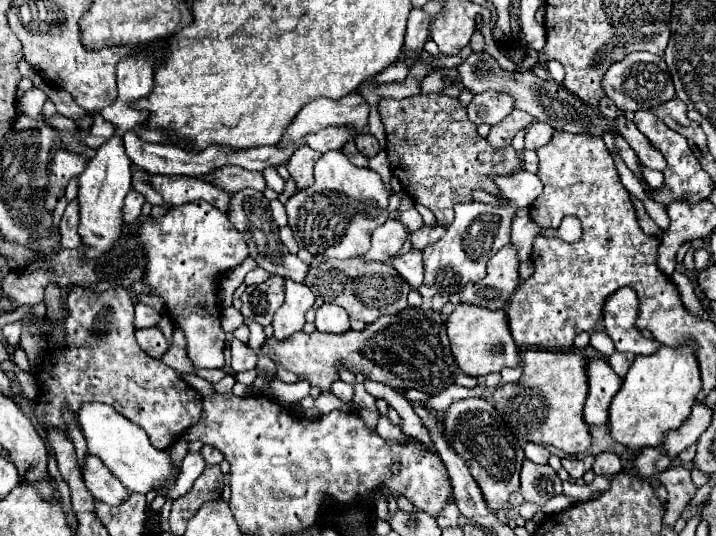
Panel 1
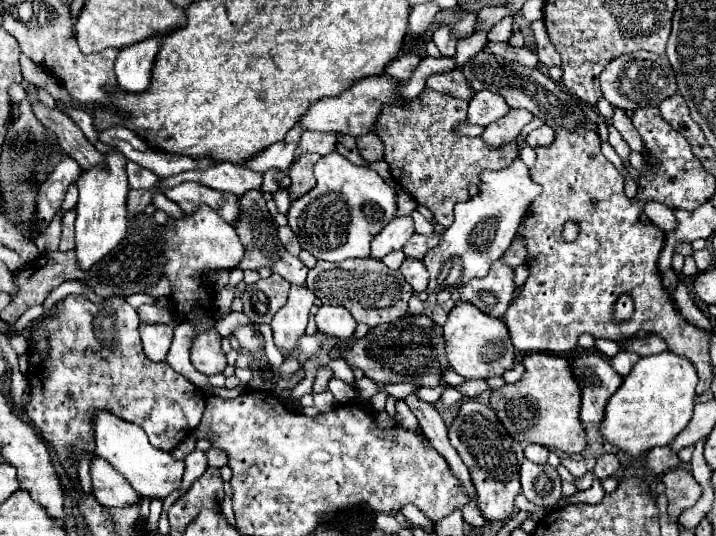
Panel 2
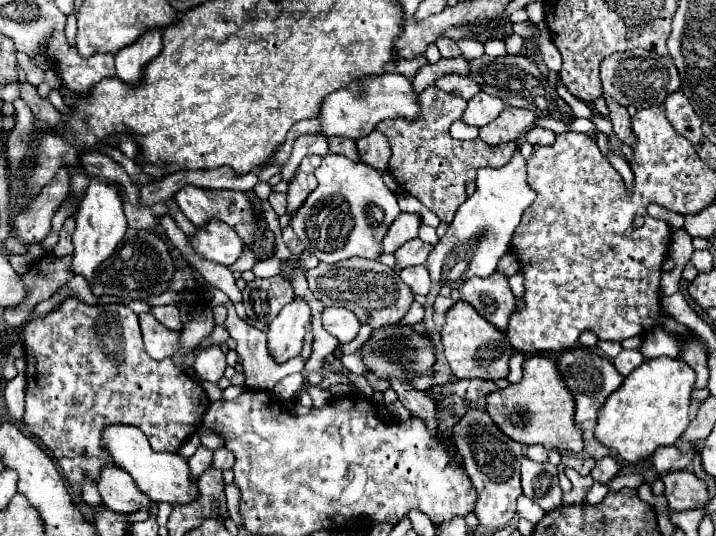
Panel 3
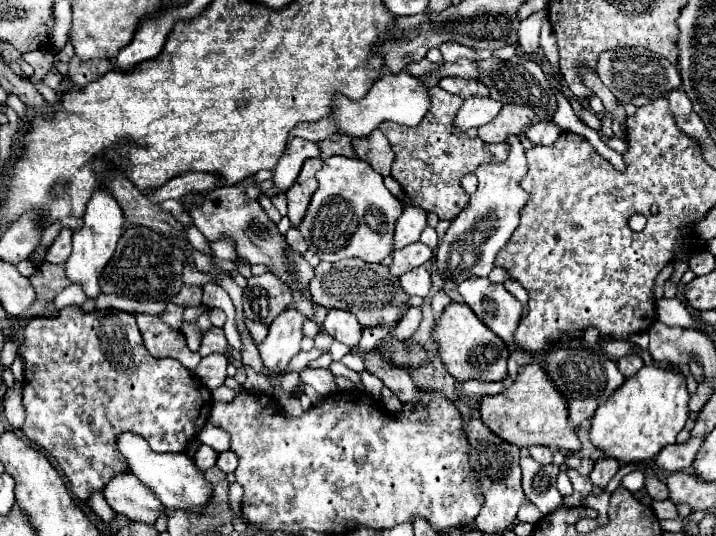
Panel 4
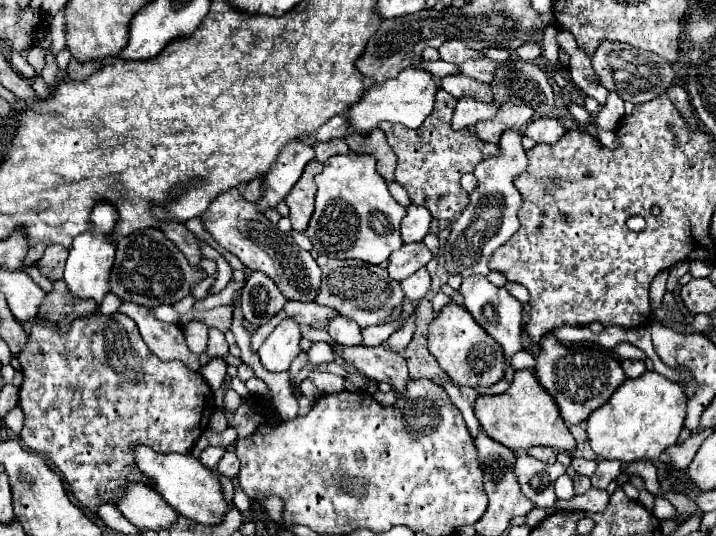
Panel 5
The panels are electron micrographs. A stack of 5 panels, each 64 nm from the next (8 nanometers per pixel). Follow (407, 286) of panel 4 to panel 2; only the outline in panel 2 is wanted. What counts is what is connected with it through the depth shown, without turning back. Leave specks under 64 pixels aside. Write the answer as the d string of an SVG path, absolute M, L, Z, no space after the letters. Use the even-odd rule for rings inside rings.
M404 258L404 262L400 264L400 272L406 278L406 282L412 286L412 290L416 290L416 292L426 290L428 272L426 272L422 260L408 260L408 258Z

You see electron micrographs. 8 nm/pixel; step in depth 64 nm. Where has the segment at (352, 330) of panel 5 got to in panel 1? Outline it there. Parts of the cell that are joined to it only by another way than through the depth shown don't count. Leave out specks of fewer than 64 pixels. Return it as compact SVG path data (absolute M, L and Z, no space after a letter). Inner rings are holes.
M322 304L322 306L316 310L316 320L314 320L314 324L316 324L316 328L318 328L320 332L340 334L340 332L350 330L346 310L344 310L344 308L338 308L336 304Z

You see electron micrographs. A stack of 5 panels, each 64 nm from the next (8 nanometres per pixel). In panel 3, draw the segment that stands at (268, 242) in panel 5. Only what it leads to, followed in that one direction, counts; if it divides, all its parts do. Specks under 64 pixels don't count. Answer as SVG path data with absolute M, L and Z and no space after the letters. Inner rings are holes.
M188 184L188 188L182 188L182 192L176 192L174 200L194 226L202 226L208 218L218 218L218 220L226 222L228 226L232 226L236 230L236 234L242 238L242 242L246 246L250 246L252 234L256 230L256 224L254 224L256 216L252 212L252 204L244 192L234 192L234 190L214 192L214 190L206 190L206 188L192 188L192 184Z

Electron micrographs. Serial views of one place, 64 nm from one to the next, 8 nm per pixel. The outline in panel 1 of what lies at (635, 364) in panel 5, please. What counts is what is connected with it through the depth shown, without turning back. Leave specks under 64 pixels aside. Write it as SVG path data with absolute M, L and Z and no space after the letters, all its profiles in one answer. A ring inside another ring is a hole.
M614 352L610 358L608 358L608 364L612 366L612 370L620 376L620 378L624 378L626 376L626 370L630 368L630 364L634 362L634 354L624 354L624 352Z

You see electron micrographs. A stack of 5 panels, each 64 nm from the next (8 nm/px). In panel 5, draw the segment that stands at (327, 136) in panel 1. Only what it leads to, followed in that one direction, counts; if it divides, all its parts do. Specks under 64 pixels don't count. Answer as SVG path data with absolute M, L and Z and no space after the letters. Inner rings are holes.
M292 140L278 156L270 172L266 174L266 190L262 200L258 202L258 210L264 212L266 208L274 208L280 200L286 198L286 194L292 190L292 186L298 182L304 166L314 160L314 148L304 144L302 140Z

